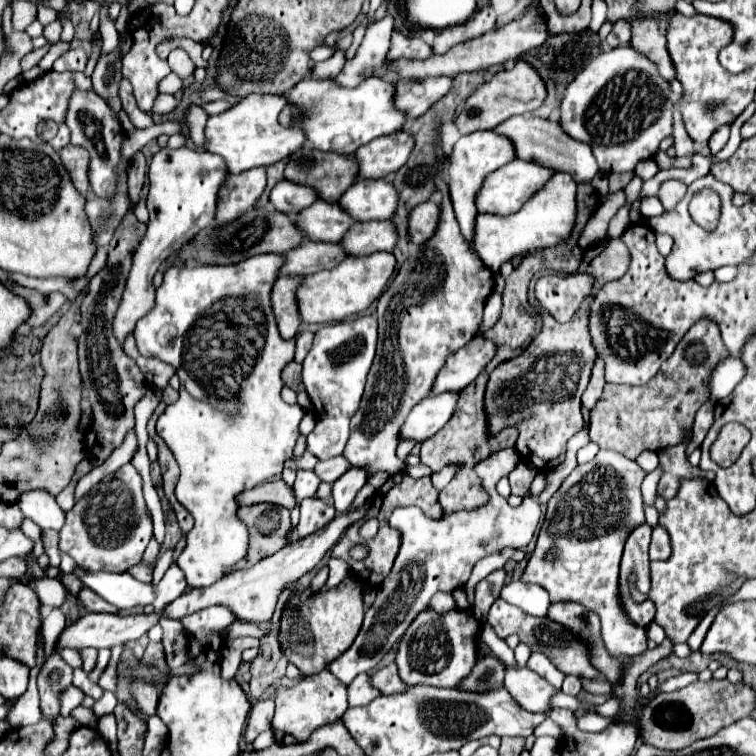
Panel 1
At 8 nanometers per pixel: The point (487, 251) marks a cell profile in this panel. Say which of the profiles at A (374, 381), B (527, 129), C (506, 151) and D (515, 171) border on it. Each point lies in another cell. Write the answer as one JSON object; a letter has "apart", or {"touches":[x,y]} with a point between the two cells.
{"A":{"touches":[481,260]},"B":{"touches":[568,173]},"C":{"touches":[473,229]},"D":{"touches":[523,205]}}

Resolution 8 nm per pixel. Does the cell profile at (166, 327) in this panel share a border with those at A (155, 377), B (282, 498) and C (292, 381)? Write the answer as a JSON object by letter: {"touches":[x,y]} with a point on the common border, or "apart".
{"A":{"touches":[155,358]},"B":{"touches":[253,487]},"C":{"touches":[282,370]}}

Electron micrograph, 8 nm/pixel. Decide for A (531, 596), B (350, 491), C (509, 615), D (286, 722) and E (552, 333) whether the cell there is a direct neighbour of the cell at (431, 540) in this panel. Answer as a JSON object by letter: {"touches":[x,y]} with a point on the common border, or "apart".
{"A":"apart","B":"apart","C":"apart","D":{"touches":[336,678]},"E":{"touches":[519,454]}}

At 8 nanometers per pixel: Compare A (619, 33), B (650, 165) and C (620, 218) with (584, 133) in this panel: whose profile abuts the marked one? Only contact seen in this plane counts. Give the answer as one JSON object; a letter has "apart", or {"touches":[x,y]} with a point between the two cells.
{"A":{"touches":[617,47]},"B":{"touches":[641,160]},"C":"apart"}

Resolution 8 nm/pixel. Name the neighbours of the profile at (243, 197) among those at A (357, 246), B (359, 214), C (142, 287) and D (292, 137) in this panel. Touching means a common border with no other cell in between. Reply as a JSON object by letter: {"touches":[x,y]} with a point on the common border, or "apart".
{"A":"apart","B":"apart","C":{"touches":[218,196]},"D":{"touches":[247,170]}}

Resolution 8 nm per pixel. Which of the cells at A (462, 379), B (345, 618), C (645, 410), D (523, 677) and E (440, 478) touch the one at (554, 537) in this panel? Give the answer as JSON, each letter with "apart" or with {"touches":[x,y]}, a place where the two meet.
{"A":"apart","B":"apart","C":{"touches":[619,452]},"D":"apart","E":"apart"}

